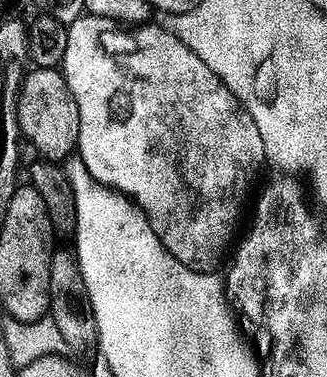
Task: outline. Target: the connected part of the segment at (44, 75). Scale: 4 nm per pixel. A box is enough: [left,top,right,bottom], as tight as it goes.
[17,69,79,164]

